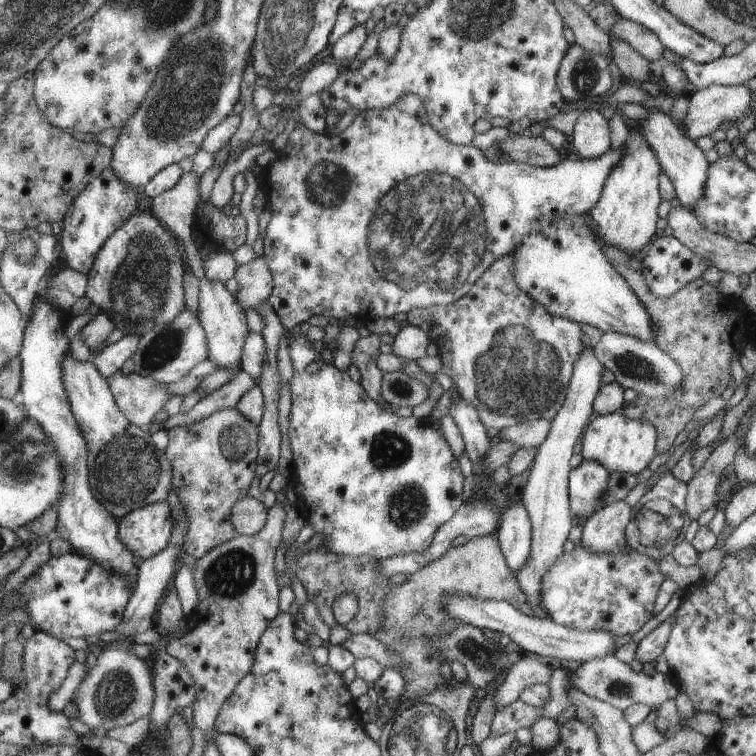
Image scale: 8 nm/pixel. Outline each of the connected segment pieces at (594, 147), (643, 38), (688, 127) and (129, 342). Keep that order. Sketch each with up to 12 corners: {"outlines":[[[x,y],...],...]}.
{"outlines":[[[582,109],[572,132],[579,158],[610,149],[608,121]],[[621,17],[612,39],[632,45],[649,61],[662,60],[665,46],[654,31]],[[710,85],[688,94],[681,130],[695,141],[744,119],[752,93]],[[140,335],[104,345],[91,361],[109,379],[134,354]]]}

